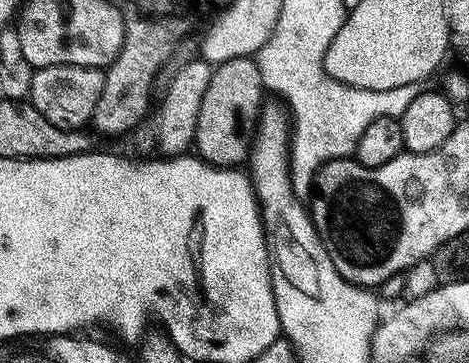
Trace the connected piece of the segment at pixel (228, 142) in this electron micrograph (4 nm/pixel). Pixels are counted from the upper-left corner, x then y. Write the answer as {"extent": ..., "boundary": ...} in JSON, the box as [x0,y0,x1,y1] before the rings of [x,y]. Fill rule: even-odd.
{"extent":[197,61,263,167],"boundary":[[[224,61],[213,70],[210,82],[203,91],[198,115],[197,152],[201,160],[219,167],[234,167],[239,164],[237,161],[247,160],[252,130],[259,120],[260,106],[263,104],[263,86],[256,83],[254,77],[238,77],[234,81],[234,68],[235,62]]]}

